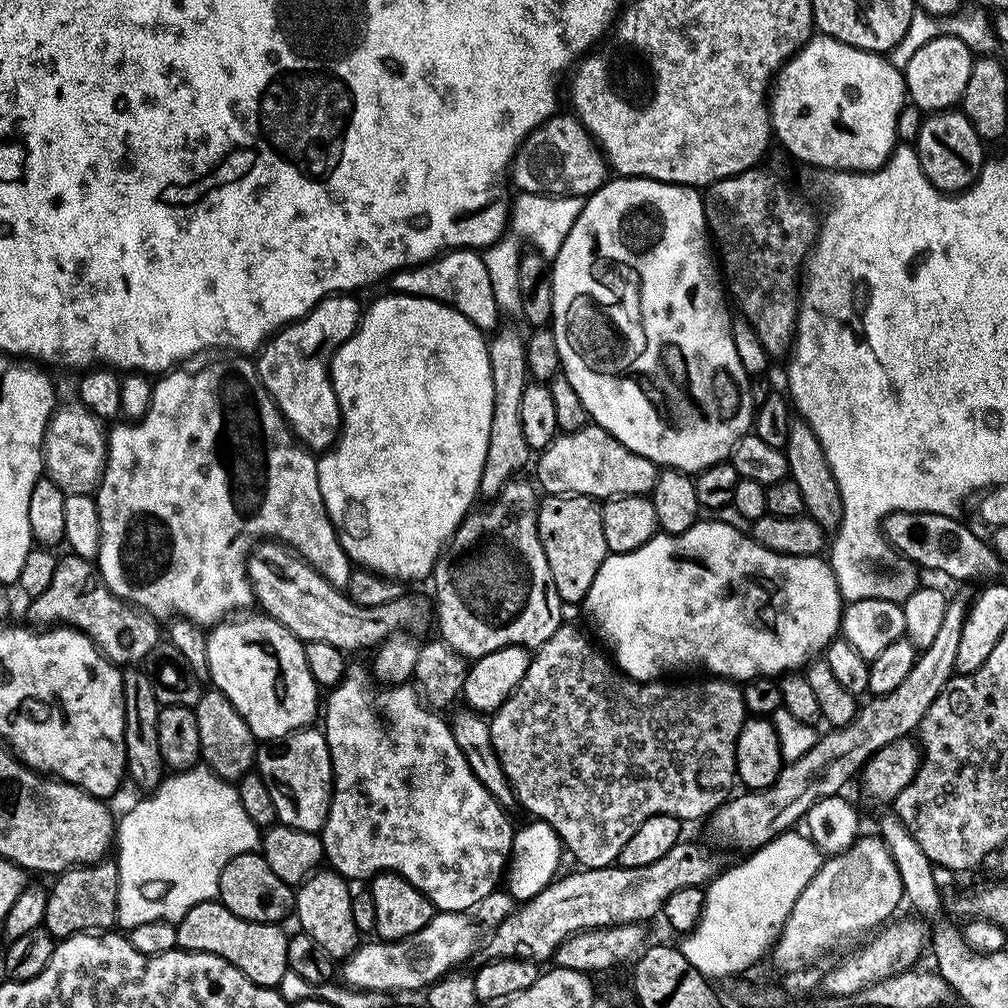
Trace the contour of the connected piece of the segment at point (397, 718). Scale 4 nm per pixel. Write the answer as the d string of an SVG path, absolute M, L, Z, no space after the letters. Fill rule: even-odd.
M355 662L351 663L348 671L344 674L344 679L327 693L328 705L325 708L323 705L322 708L322 720L324 716L322 731L332 759L332 801L322 829L324 860L332 863L329 864L331 871L339 872L341 876L352 882L364 879L367 881L381 872L394 872L396 875L408 879L432 903L433 909L442 912L466 910L466 906L474 906L474 902L482 902L482 898L486 898L486 894L497 891L499 884L496 883L499 880L501 883L512 854L514 824L508 821L508 816L504 813L507 812L505 805L498 803L488 793L486 786L482 786L482 782L478 782L478 778L474 778L474 770L470 770L466 758L462 758L462 750L458 748L449 721L439 711L429 708L411 683L381 687L380 696L376 693L375 687L377 688L377 685L374 683L369 669L362 668Z

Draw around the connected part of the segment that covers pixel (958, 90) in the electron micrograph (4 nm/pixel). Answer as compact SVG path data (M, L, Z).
M939 36L926 42L922 50L908 57L908 64L902 70L907 99L925 114L955 109L964 99L973 59L966 43L956 37Z

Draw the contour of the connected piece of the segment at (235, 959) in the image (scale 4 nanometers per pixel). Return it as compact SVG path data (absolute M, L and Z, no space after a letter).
M215 899L194 906L182 919L175 921L175 925L177 949L185 952L205 952L218 958L226 958L226 962L242 970L242 974L246 974L246 978L250 978L250 982L257 984L259 988L276 988L279 980L289 975L286 958L289 933L283 932L280 924L259 924L246 918L238 918L238 914L230 914L230 910L226 910L226 906L220 903L219 899Z

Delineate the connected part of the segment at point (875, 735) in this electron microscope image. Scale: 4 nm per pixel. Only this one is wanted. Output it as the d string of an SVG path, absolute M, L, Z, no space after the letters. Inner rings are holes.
M953 595L934 642L917 655L910 674L906 674L895 690L890 690L890 694L885 696L872 696L869 704L865 708L863 705L848 725L833 727L826 734L824 732L806 754L789 759L769 788L741 791L741 796L733 795L707 817L708 836L717 844L715 847L751 854L766 846L775 836L795 829L799 825L796 823L807 817L810 806L827 796L843 793L843 788L851 780L853 783L865 762L882 750L882 746L911 737L919 729L926 710L930 710L930 702L938 698L942 686L946 686L956 672L958 642L962 639L962 626L968 617L969 607L969 597Z

